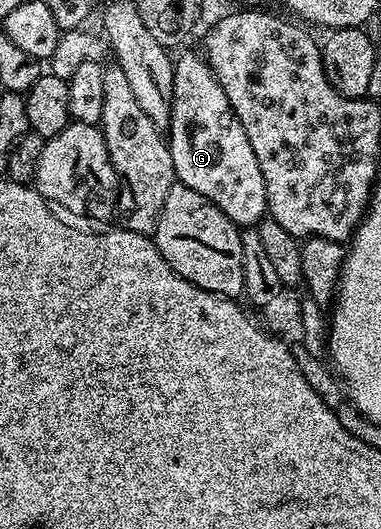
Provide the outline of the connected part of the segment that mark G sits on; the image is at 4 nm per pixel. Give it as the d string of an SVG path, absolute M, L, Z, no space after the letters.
M199 52L196 53L177 56L172 66L172 118L166 130L166 140L174 159L176 180L179 184L198 191L198 195L218 206L238 227L256 227L265 219L268 211L262 169L258 167L258 159L254 156L254 147L250 147L250 139L246 139L246 131L242 131L242 123L238 123L238 115L234 115L230 107L230 99L226 99L226 91L222 91L222 85L218 83L207 60Z

